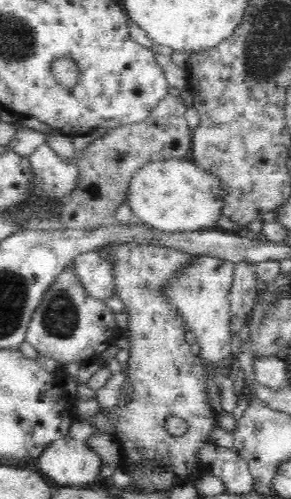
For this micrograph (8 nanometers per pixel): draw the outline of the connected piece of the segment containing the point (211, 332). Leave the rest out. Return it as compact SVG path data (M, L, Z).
M197 256L196 262L193 262L192 266L188 266L185 269L185 273L174 282L171 282L170 286L164 287L164 290L166 290L166 298L170 300L170 303L176 305L178 307L178 310L180 310L180 313L182 314L182 317L184 318L185 324L187 324L190 327L190 330L194 332L194 335L196 335L196 340L200 344L200 353L198 353L199 359L201 359L201 366L203 367L203 392L205 393L205 404L213 413L216 413L216 415L220 415L224 412L222 409L222 401L220 400L220 388L218 388L218 379L216 379L216 374L219 376L223 373L225 373L225 361L229 355L233 355L234 351L231 349L232 343L235 342L233 338L233 334L231 333L231 309L230 309L230 302L228 299L228 294L230 293L230 288L232 286L232 281L234 277L234 264L231 262L225 261L220 258L214 258L214 257L206 257L206 256Z

